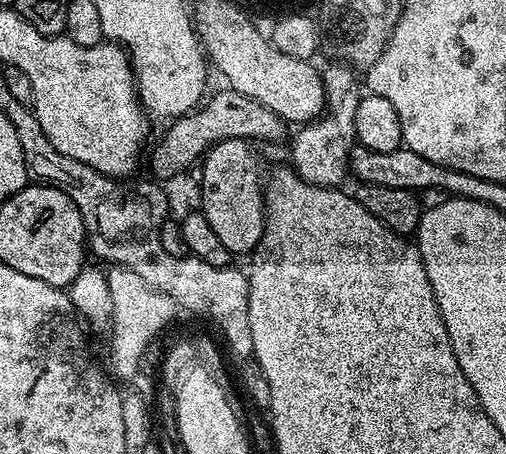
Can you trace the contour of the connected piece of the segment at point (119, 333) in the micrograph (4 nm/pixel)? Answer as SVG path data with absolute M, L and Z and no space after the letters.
M112 266L107 269L106 275L108 277L108 285L110 286L110 306L112 307L112 318L110 321L110 329L112 328L112 368L110 364L110 372L117 381L123 382L123 380L132 380L140 372L140 363L144 360L144 355L148 352L148 347L156 340L156 335L171 322L172 319L178 315L178 309L176 303L170 298L170 294L162 294L162 290L154 290L151 286L142 278L138 278L138 274L134 274L134 270L126 270L119 266Z

